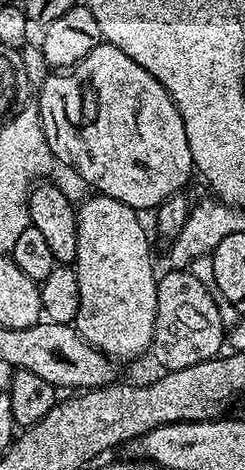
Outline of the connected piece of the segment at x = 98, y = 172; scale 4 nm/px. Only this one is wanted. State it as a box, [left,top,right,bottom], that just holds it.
[38,43,194,211]

